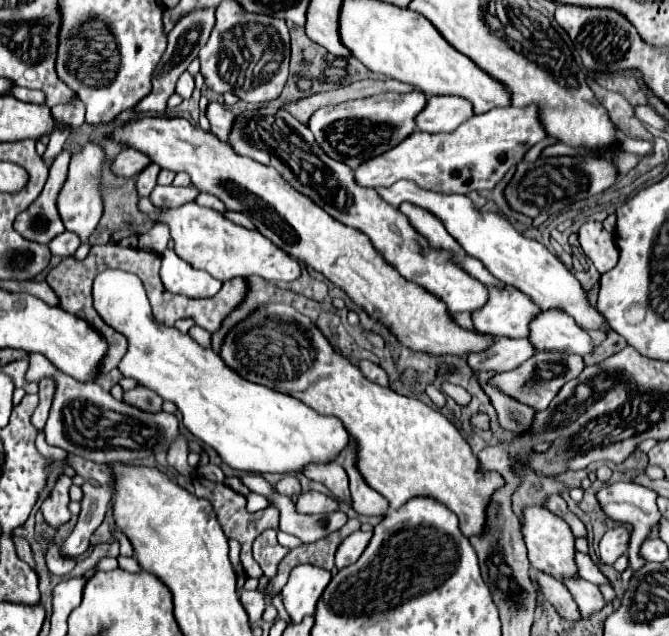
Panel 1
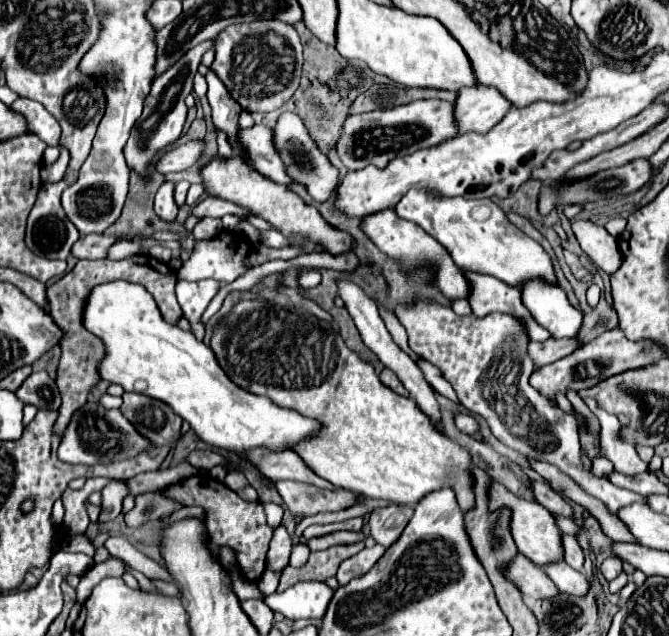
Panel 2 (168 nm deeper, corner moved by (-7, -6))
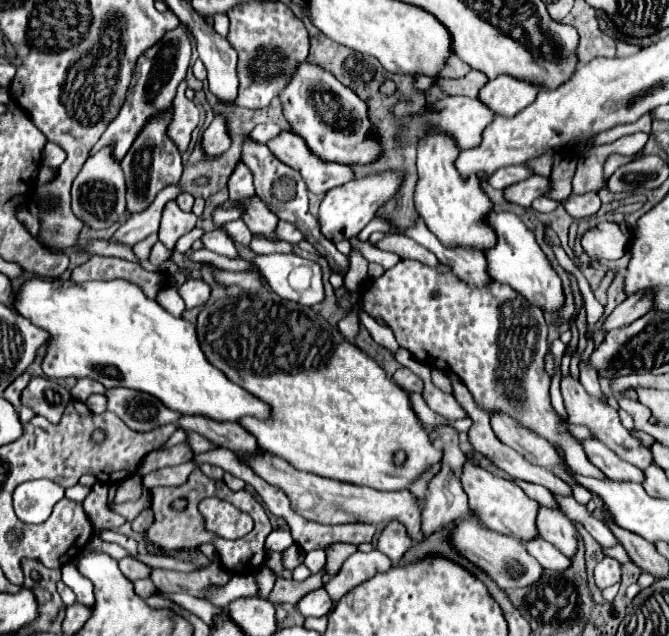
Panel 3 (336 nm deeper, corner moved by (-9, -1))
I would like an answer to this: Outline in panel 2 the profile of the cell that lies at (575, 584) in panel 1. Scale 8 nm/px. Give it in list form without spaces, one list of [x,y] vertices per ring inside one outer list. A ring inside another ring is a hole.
[[[564,561],[556,563],[556,565],[546,565],[544,567],[546,575],[556,583],[558,591],[560,593],[566,593],[566,595],[574,595],[574,597],[584,597],[588,591],[590,591],[590,585],[588,585],[588,579],[574,571],[570,565],[566,565]]]

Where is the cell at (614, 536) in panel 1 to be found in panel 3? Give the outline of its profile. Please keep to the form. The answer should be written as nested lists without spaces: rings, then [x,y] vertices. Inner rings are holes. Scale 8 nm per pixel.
[[[604,558],[602,562],[598,562],[594,568],[594,582],[600,590],[620,582],[620,562],[616,562],[614,558]]]

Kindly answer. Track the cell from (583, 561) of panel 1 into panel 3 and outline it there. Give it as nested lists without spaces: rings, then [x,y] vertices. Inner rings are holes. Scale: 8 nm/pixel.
[[[540,506],[540,512],[536,514],[536,528],[538,536],[554,544],[562,554],[566,554],[568,558],[574,556],[578,532],[562,512],[556,512],[556,508]]]

